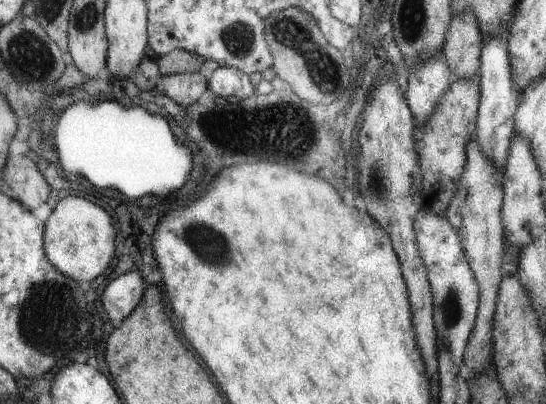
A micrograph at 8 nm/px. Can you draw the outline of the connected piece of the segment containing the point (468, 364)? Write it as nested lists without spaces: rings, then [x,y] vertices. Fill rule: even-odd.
[[[476,133],[469,136],[465,156],[467,162],[463,174],[457,181],[457,190],[452,194],[445,216],[449,224],[461,239],[461,248],[464,248],[465,260],[472,268],[473,278],[479,289],[479,306],[477,306],[476,320],[473,320],[473,329],[465,342],[462,371],[465,377],[475,376],[490,364],[492,354],[492,320],[496,308],[496,296],[499,294],[501,279],[501,263],[504,256],[504,225],[501,220],[504,188],[501,186],[502,174],[493,166],[493,162],[481,152],[477,144]]]

